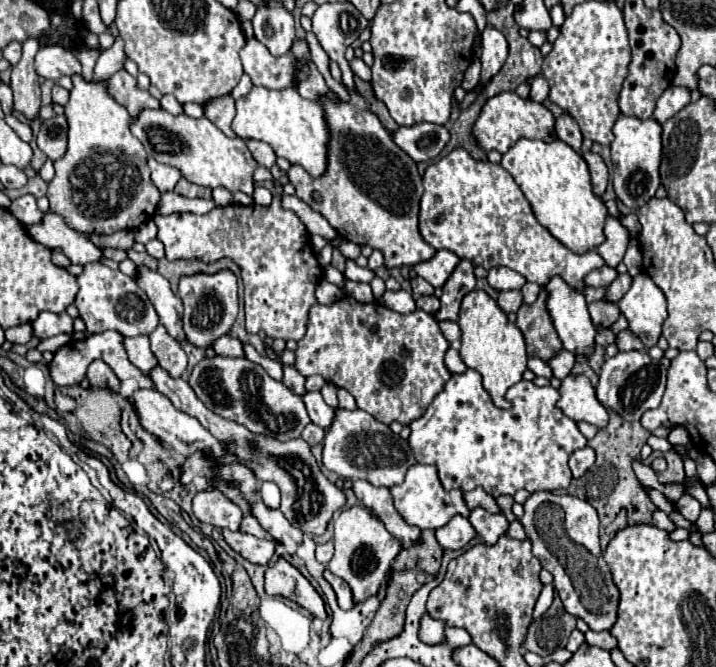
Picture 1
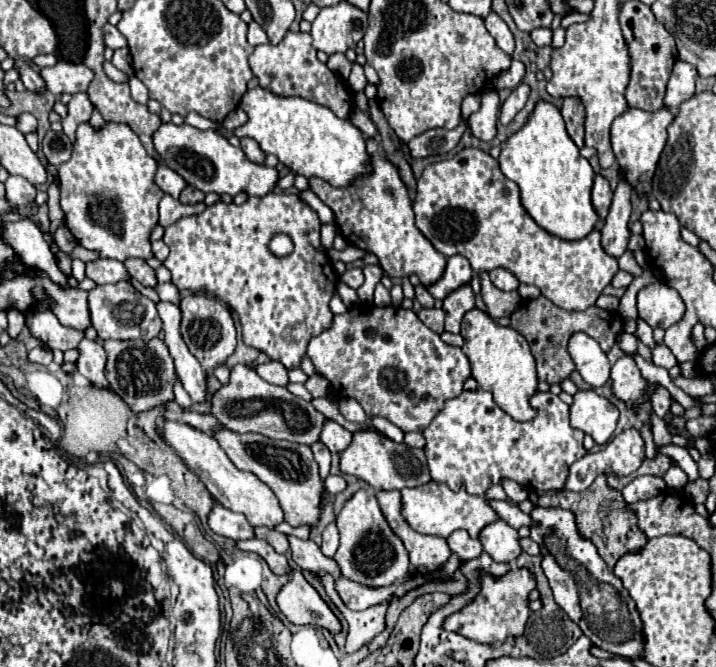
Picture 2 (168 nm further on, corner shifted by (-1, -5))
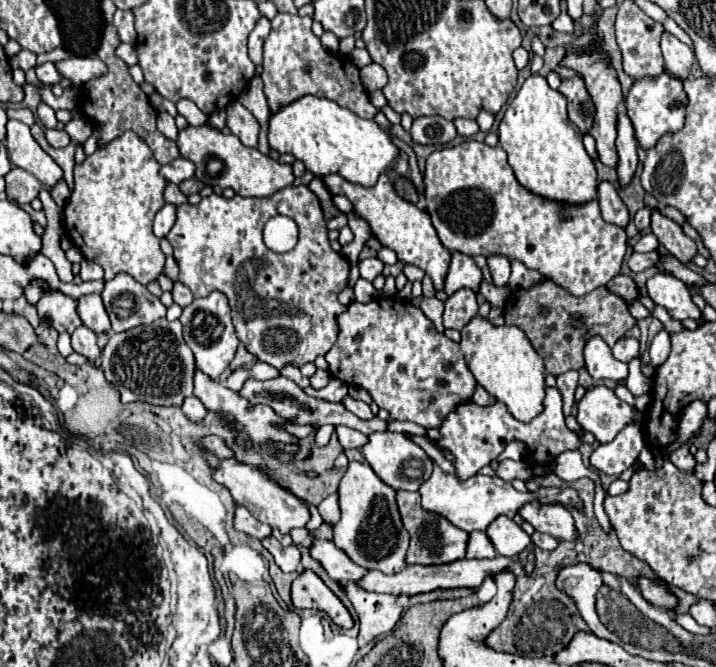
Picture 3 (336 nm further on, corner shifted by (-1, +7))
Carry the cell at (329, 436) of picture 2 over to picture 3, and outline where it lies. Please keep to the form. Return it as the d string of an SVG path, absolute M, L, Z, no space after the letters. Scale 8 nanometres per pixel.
M336 426L336 434L338 434L338 440L340 440L344 450L348 450L348 448L362 448L368 442L366 434L360 434L360 432L352 430L352 428Z

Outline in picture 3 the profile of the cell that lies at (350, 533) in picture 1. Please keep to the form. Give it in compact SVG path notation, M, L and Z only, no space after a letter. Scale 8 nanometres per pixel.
M350 462L340 482L342 518L334 524L334 544L342 548L356 564L384 574L400 572L408 550L408 532L402 526L396 506L396 490L386 486L366 462Z

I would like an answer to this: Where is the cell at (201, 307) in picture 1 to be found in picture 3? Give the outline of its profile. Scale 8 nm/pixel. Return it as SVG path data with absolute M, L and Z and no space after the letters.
M212 292L206 298L196 298L190 306L184 308L180 322L184 326L184 338L188 340L188 346L196 356L196 366L208 378L216 380L230 366L238 348L238 338L230 320L230 308L226 296L220 292Z

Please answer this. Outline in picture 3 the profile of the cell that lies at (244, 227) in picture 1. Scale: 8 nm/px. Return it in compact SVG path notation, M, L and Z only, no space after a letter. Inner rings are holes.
M308 186L284 188L284 192L268 196L268 200L244 200L240 194L228 200L224 196L212 194L202 198L196 206L182 204L178 206L176 224L166 238L174 248L174 258L180 268L178 280L188 286L194 296L208 296L210 292L218 290L228 298L238 340L250 354L254 354L258 362L266 362L278 370L286 364L300 368L308 362L314 362L316 356L326 354L334 346L338 338L336 318L346 310L346 306L338 302L338 294L348 286L350 264L342 254L330 248L328 228L320 210L320 202ZM278 214L292 218L300 232L298 244L284 254L272 252L262 240L264 224L268 218Z

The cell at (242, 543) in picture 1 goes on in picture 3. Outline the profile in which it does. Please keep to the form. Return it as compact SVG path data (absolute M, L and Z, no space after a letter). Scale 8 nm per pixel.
M268 538L268 540L262 540L262 546L274 556L274 560L282 572L296 572L298 570L300 550L294 544L282 546L276 538Z

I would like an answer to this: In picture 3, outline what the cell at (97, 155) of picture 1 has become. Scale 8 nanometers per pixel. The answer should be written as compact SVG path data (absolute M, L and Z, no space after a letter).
M126 132L112 140L108 148L88 156L84 164L76 164L74 184L76 188L64 208L64 228L84 258L100 264L106 280L120 272L130 274L144 286L158 280L166 256L152 232L152 220L164 206L166 180L160 176L160 164L154 160L148 144L134 132Z

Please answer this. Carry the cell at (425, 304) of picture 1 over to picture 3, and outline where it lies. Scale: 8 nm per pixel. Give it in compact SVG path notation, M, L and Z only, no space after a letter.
M422 298L422 302L420 302L420 310L432 320L432 324L436 326L436 330L442 334L442 332L444 332L444 326L442 326L444 302L440 302L438 298Z

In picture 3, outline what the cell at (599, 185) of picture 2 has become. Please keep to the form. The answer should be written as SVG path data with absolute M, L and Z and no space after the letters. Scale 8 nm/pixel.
M600 182L598 184L598 200L600 200L600 210L602 210L604 220L626 228L630 214L628 214L626 204L622 202L622 198L616 192L616 186L610 182Z

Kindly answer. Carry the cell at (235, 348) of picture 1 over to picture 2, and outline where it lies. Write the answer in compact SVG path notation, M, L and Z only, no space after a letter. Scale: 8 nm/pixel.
M270 360L268 364L258 364L252 370L258 376L262 376L266 382L270 382L270 384L278 384L278 386L286 386L288 384L288 370L276 360Z

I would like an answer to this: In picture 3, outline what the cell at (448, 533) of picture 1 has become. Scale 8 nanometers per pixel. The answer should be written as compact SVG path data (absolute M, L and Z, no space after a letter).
M472 532L468 540L466 556L468 558L496 558L498 552L494 544L490 542L490 538L486 536L486 532Z

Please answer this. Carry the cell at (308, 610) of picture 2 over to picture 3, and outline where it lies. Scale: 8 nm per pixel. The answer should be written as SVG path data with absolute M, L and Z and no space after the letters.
M304 570L292 582L292 602L296 608L316 608L326 612L340 628L352 628L354 620L340 598L312 572Z

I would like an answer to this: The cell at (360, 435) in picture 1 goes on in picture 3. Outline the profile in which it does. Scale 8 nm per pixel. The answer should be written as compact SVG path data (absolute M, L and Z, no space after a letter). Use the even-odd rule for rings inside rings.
M374 432L370 436L370 442L362 448L362 454L372 466L372 470L378 474L378 478L394 490L418 490L422 482L428 480L428 476L432 474L432 462L428 454L418 444L414 444L404 434L398 432ZM402 466L404 466L404 478L402 478Z

